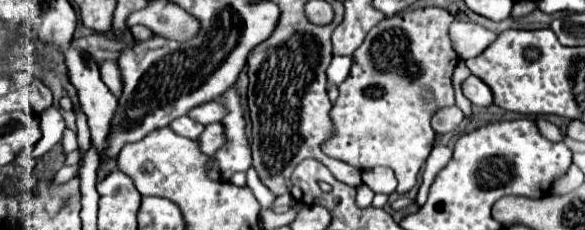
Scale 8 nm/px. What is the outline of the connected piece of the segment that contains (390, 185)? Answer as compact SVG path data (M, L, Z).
M391 169L363 171L363 183L369 185L375 193L385 193L385 195L391 195L397 187L397 181L395 181L395 175L391 173Z

